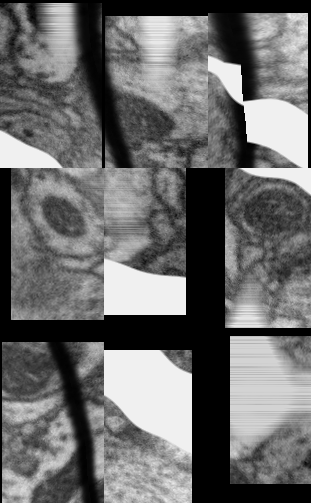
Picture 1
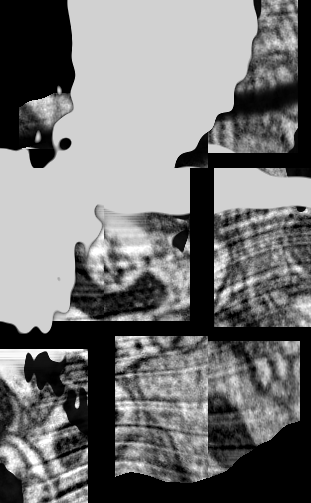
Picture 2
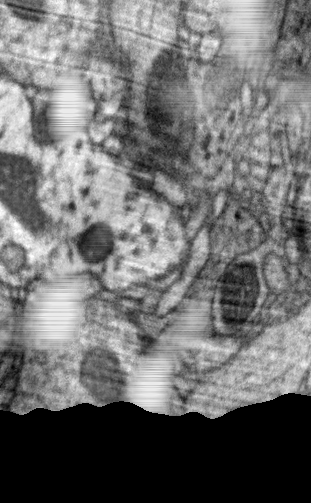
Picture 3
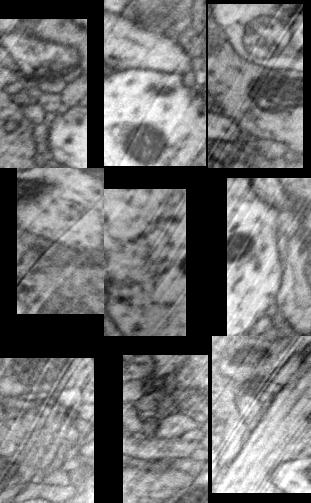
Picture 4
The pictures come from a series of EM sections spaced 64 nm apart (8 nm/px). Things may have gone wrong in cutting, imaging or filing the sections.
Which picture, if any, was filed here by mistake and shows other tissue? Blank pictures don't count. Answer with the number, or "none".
none

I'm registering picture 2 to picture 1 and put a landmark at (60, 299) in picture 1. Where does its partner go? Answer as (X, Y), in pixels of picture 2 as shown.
(170, 390)

